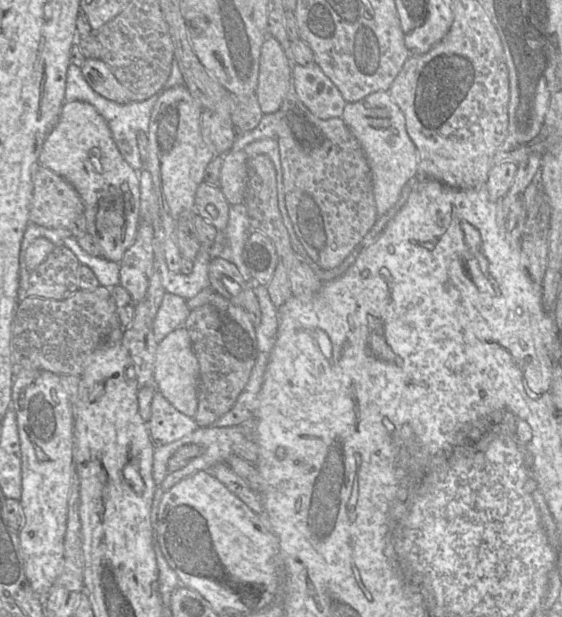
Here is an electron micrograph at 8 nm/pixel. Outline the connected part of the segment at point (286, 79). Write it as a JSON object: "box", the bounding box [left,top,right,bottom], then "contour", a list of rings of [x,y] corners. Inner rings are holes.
{"box":[256,35,292,114],"contour":[[[268,35],[260,53],[256,94],[263,114],[278,111],[289,90],[292,63],[276,38]]]}

